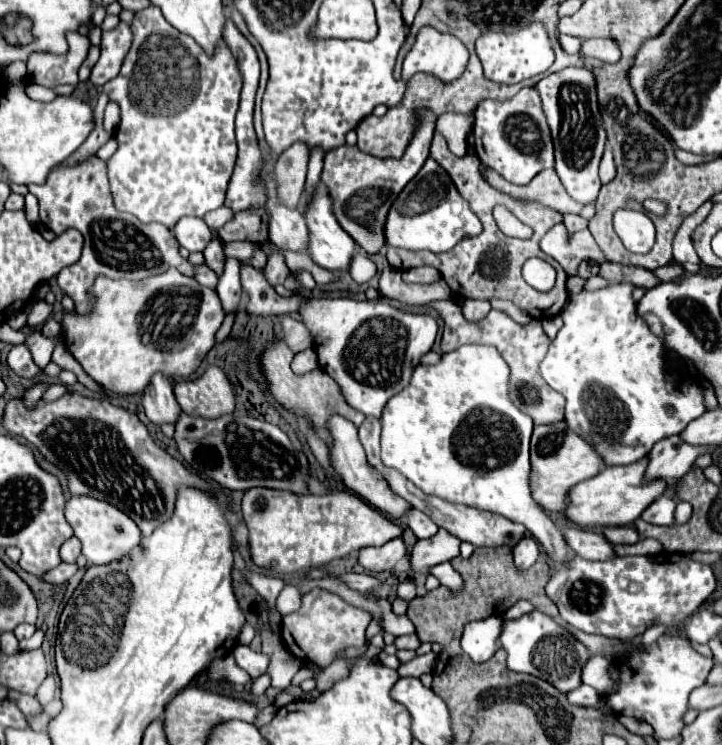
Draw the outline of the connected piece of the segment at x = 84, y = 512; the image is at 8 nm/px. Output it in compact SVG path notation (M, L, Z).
M72 497L66 503L66 519L74 529L74 535L82 541L82 553L90 565L106 565L122 559L134 547L140 545L140 531L136 523L110 503L92 497Z

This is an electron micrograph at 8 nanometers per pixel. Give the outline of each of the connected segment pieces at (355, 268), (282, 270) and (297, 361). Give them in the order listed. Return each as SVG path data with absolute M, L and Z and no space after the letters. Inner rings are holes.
M354 255L350 275L358 285L368 285L378 275L378 265L368 255Z
M272 253L268 257L268 263L264 267L264 275L266 275L266 281L274 287L274 285L282 285L284 279L290 275L290 269L286 267L284 263L284 257L280 253Z
M304 349L300 353L294 355L292 359L292 371L296 375L304 375L304 373L310 373L318 367L318 359L316 359L316 351L314 349Z

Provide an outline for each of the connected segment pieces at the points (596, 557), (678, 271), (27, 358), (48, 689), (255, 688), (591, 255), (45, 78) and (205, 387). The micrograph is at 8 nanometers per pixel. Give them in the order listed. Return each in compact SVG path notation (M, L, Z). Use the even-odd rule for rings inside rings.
M568 525L564 529L564 537L570 545L570 549L584 557L584 559L592 559L592 561L606 561L616 557L614 553L614 545L610 545L610 541L602 535L602 533L594 533L594 531L582 531L576 525Z
M670 261L668 265L654 269L654 275L658 275L660 283L668 283L668 281L680 279L684 275L684 267L680 263L676 263L676 261Z
M14 345L12 347L12 351L8 353L8 365L16 375L26 377L26 379L32 379L32 377L36 377L40 373L40 369L32 361L32 355L30 355L26 345Z
M48 675L48 679L38 687L38 691L36 691L36 699L44 705L44 703L52 701L52 699L56 697L56 693L58 693L58 681L56 681L52 675Z
M264 673L264 675L260 675L258 679L254 679L254 683L252 683L252 687L250 687L250 693L252 693L252 695L262 695L268 687L270 687L270 675Z
M564 223L554 225L544 235L542 247L544 247L546 255L554 257L562 265L562 269L566 271L568 277L574 277L578 273L578 265L584 259L592 259L592 261L596 261L600 265L608 261L602 255L596 241L592 239L592 233L588 229L578 231L578 233L568 233ZM576 253L578 253L578 261L576 261Z
M72 31L66 35L68 51L66 55L50 55L48 51L38 51L28 59L28 77L32 83L42 87L56 87L56 85L78 85L78 67L88 55L90 41L86 35Z
M214 365L194 381L178 381L174 385L174 395L186 415L218 419L234 411L232 387L226 375Z

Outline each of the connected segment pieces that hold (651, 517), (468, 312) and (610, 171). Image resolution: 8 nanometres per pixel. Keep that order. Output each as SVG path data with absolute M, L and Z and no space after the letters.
M660 495L648 509L642 511L640 519L652 523L652 525L672 525L674 523L674 509L676 509L676 501Z
M472 299L462 301L462 315L466 317L466 321L480 321L488 315L488 311L490 311L488 301L472 301Z
M606 145L602 161L600 161L600 181L608 183L614 179L614 175L616 175L616 167L614 167L614 159L612 159L612 149L610 149L610 145Z

